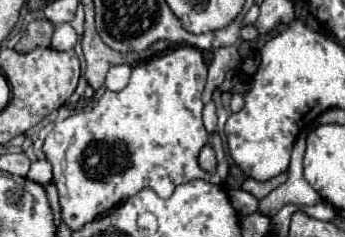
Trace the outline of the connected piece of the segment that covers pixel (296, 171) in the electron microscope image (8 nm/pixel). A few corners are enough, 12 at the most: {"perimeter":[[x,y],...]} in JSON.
{"perimeter":[[307,131],[295,141],[287,181],[259,201],[263,215],[287,203],[317,205],[303,177]]}

